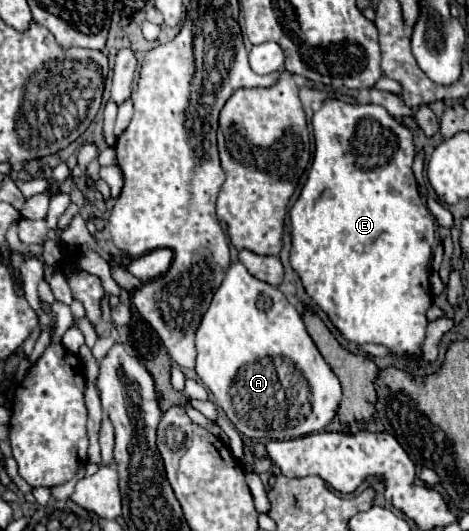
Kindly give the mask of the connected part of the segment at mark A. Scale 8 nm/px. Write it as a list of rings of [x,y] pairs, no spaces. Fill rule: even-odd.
[[[240,261],[230,265],[200,321],[196,351],[198,377],[214,393],[216,405],[222,407],[234,427],[250,439],[296,439],[322,431],[336,415],[338,399],[342,395],[338,377],[308,335],[300,313],[288,303],[278,287],[250,275]]]

